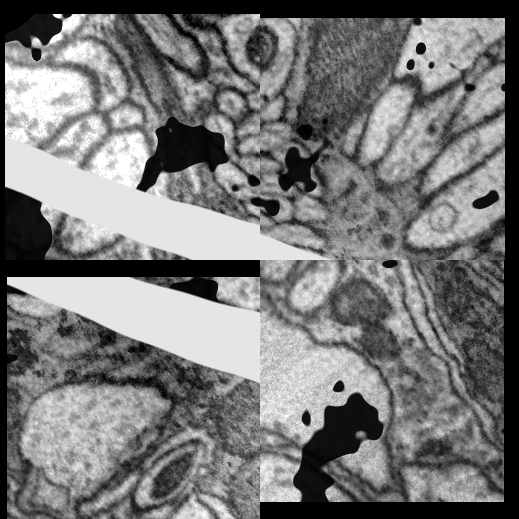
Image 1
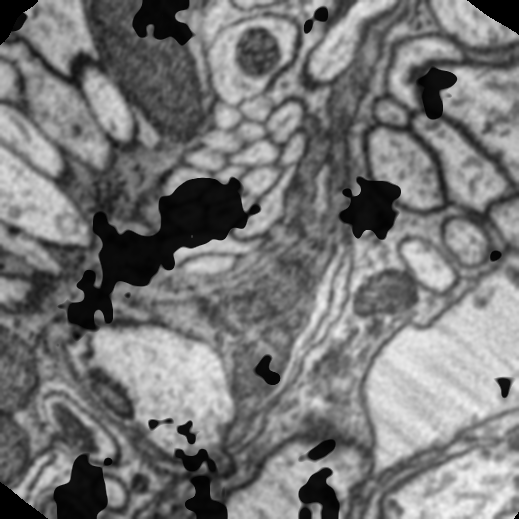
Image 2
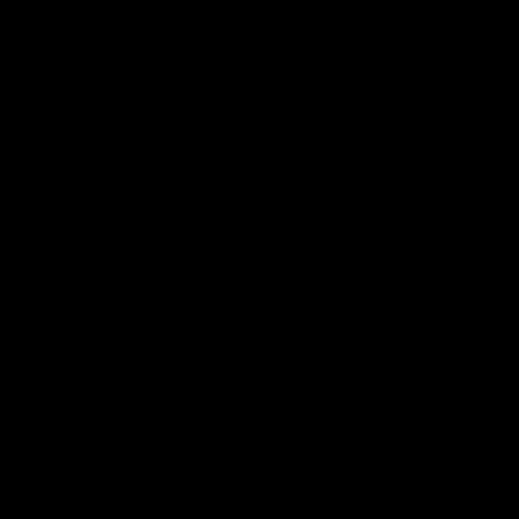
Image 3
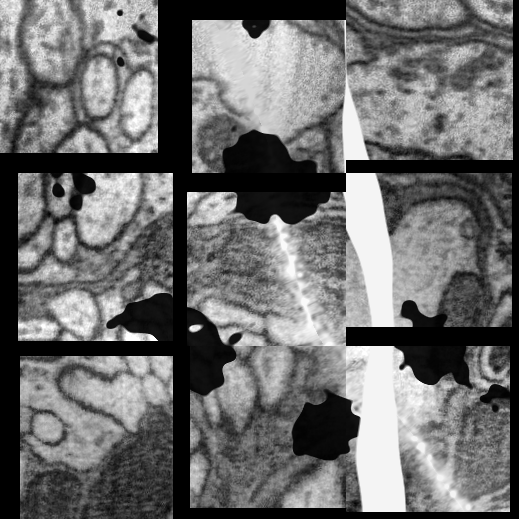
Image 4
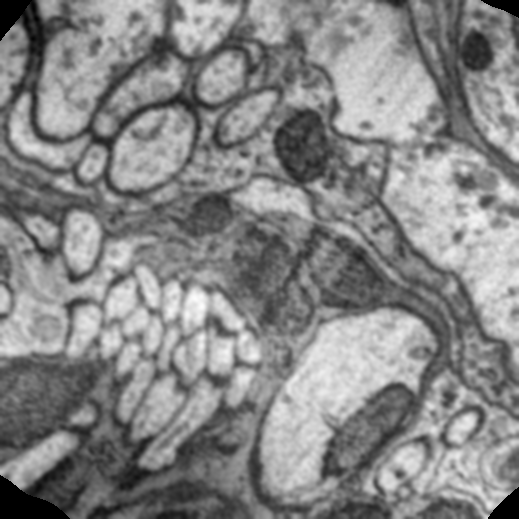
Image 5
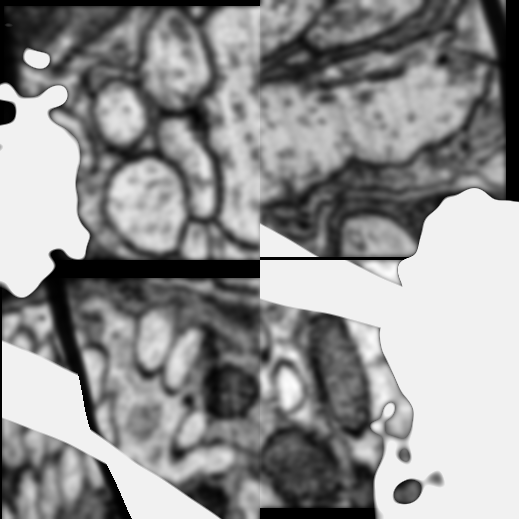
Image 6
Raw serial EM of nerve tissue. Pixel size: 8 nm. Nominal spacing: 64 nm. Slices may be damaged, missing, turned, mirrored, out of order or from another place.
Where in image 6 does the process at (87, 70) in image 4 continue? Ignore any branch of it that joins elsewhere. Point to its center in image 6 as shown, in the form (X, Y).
(122, 111)

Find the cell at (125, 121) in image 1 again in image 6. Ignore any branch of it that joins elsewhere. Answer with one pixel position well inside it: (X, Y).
(195, 248)

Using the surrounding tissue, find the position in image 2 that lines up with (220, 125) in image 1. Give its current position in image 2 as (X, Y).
(308, 126)

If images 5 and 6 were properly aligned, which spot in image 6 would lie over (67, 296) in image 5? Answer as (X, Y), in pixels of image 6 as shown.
(146, 378)

